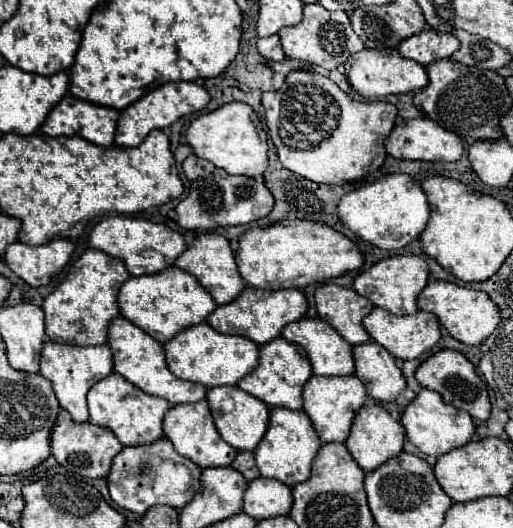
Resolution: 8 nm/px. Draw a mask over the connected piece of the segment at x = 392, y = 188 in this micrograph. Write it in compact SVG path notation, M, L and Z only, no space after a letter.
M389 174L345 194L337 206L337 216L361 240L383 250L399 250L423 232L429 220L429 204L423 188L411 176Z

